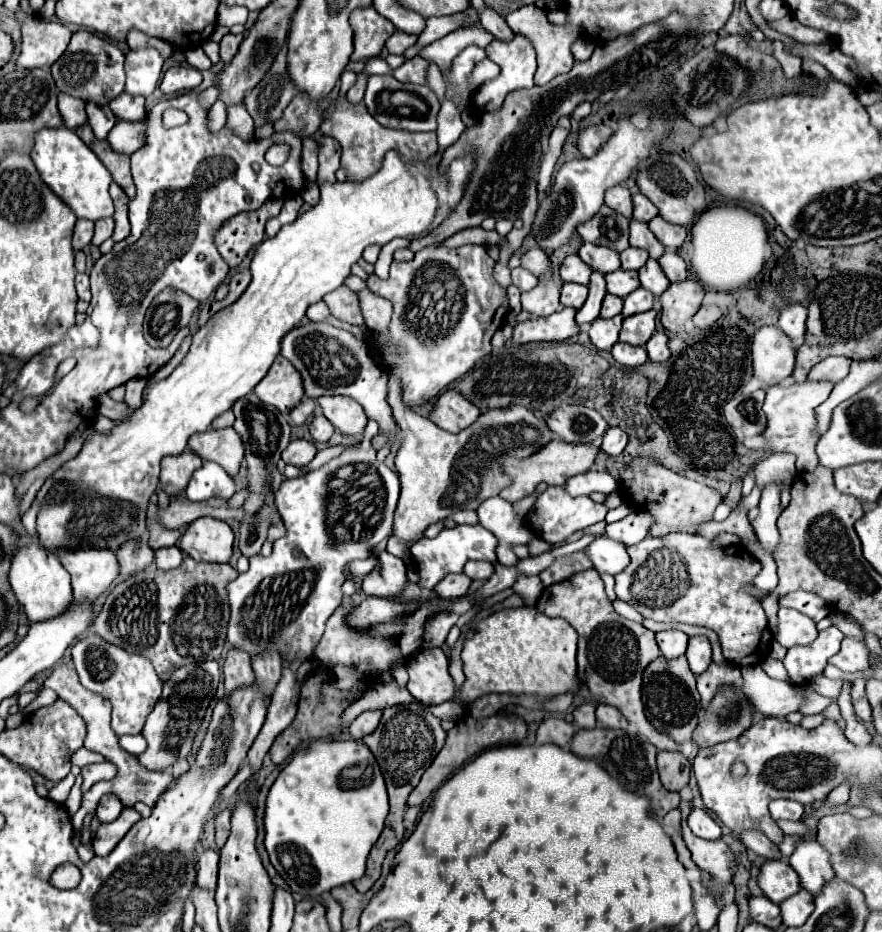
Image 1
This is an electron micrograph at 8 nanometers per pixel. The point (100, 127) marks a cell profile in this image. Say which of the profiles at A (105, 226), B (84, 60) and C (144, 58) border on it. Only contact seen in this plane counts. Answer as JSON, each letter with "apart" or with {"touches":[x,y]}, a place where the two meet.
{"A":"apart","B":{"touches":[97,104]},"C":"apart"}

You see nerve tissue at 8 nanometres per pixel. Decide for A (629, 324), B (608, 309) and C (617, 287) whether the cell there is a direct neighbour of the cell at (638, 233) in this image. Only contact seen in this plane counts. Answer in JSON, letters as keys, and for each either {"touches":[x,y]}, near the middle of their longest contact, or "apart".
{"A":"apart","B":"apart","C":"apart"}

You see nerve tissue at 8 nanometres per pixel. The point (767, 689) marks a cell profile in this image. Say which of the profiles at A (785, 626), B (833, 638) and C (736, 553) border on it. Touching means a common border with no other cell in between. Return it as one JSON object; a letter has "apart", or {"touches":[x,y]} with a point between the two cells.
{"A":"apart","B":{"touches":[794,684]},"C":{"touches":[750,664]}}

